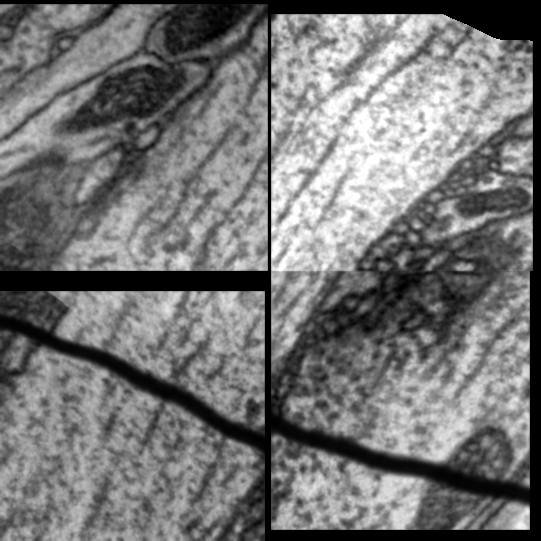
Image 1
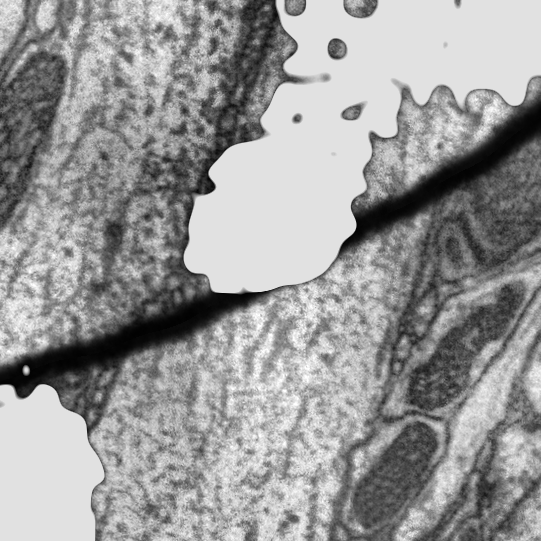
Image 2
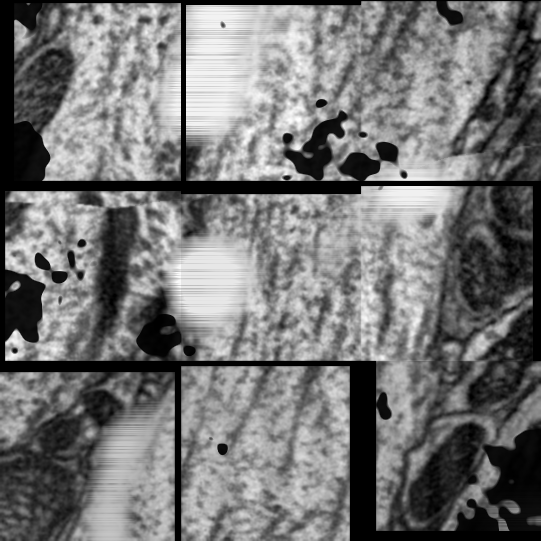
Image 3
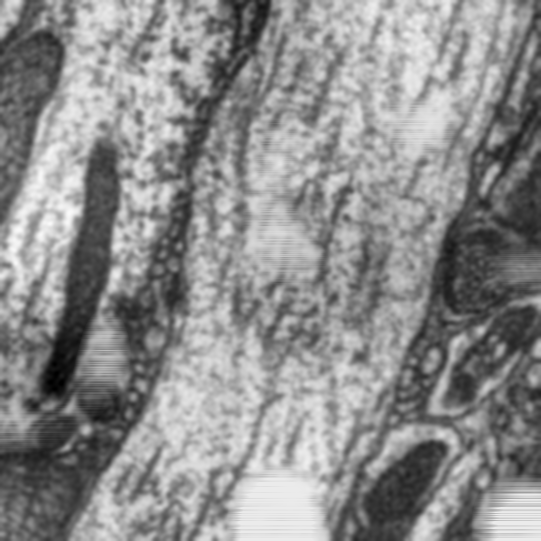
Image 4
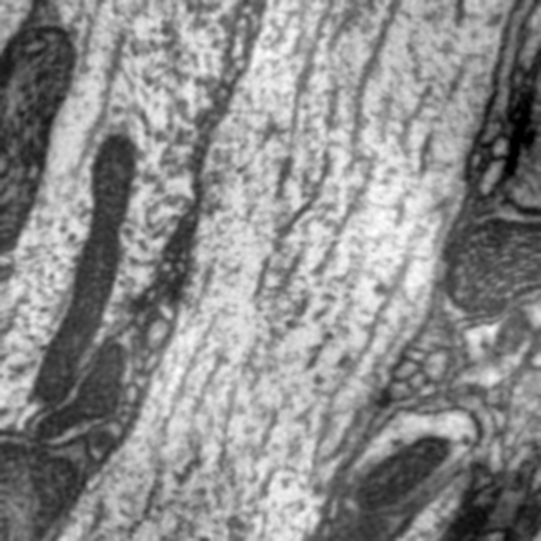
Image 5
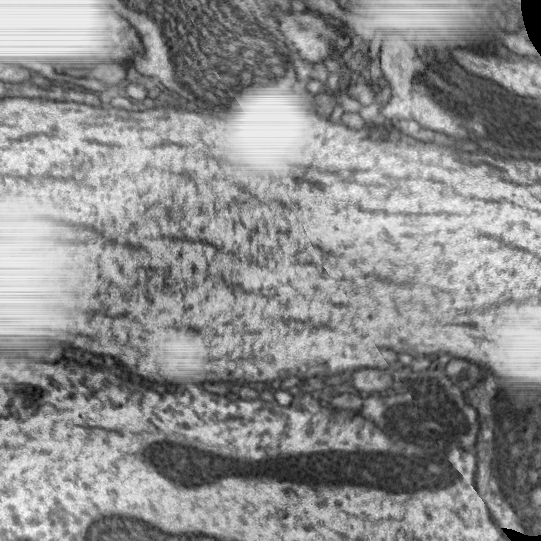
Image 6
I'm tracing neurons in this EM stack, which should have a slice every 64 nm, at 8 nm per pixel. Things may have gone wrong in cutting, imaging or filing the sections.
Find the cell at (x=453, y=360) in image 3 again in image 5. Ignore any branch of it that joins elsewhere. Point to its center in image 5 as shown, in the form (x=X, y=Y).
(x=435, y=366)

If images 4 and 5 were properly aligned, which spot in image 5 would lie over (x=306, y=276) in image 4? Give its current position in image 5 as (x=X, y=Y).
(x=301, y=272)

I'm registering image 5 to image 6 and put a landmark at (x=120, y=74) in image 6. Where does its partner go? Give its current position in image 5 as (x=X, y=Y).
(x=509, y=170)

